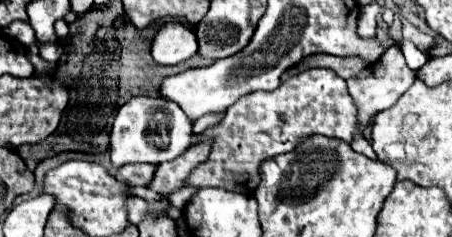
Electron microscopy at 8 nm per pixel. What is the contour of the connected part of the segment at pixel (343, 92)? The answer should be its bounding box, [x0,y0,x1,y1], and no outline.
[185,69,355,193]

